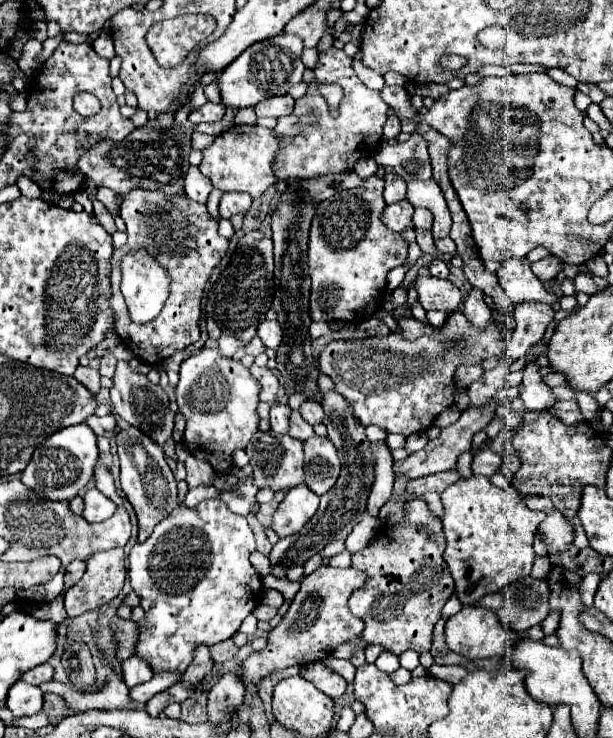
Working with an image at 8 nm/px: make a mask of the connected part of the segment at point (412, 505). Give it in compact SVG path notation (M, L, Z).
M410 500L406 520L400 526L384 528L360 552L352 554L352 568L366 574L366 582L350 594L350 612L364 622L362 638L368 644L380 644L400 656L406 650L424 654L432 644L432 628L440 620L440 610L454 594L450 570L442 558L444 534L426 502Z

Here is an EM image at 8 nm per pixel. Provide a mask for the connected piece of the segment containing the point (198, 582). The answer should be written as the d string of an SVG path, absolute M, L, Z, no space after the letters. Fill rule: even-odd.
M204 500L196 508L188 510L184 504L164 518L152 532L148 542L136 544L130 550L130 584L144 608L144 620L138 622L138 642L134 656L142 658L154 674L176 672L184 674L192 664L194 650L200 644L214 646L232 638L242 620L260 604L262 578L250 564L248 556L256 548L254 534L244 516L236 516L222 500Z

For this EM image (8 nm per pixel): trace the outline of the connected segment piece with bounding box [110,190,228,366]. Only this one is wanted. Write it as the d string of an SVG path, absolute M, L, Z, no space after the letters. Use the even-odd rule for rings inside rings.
M132 190L124 194L124 200L120 204L120 216L126 222L128 242L114 250L112 254L112 298L110 306L114 310L114 330L120 334L120 338L126 342L126 346L144 362L156 366L168 356L172 356L178 350L188 348L200 338L200 296L204 290L204 284L220 258L228 250L228 240L218 234L218 222L214 222L206 210L206 206L200 206L198 202L192 202L186 196L180 198L168 198L166 194L160 194L160 190L148 192L148 190ZM144 248L152 254L156 254L156 260L170 272L172 276L172 290L168 296L168 302L164 310L146 324L134 324L128 316L126 302L120 292L120 260L126 252Z

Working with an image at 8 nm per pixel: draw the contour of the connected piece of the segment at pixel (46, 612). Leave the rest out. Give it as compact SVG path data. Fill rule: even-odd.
M66 589L52 602L49 604L43 604L36 608L32 612L32 616L38 620L52 620L56 623L60 623L67 618L67 613L64 608L64 594Z

